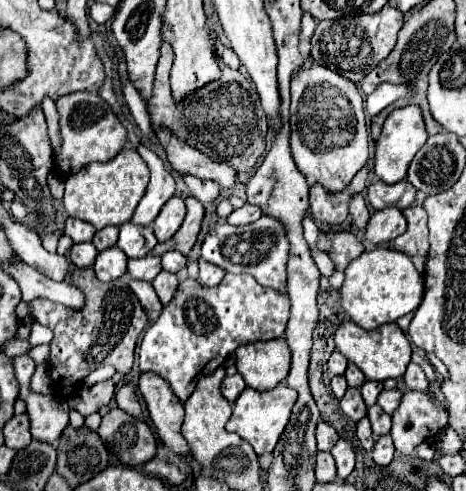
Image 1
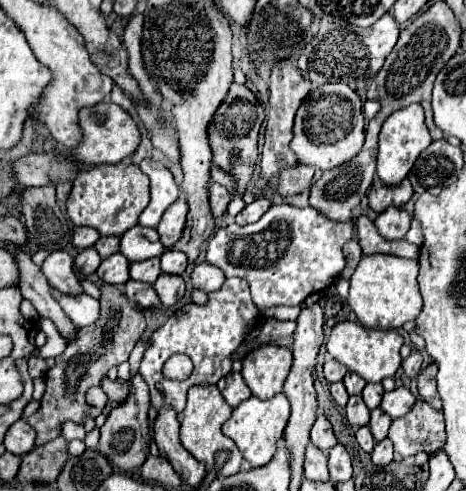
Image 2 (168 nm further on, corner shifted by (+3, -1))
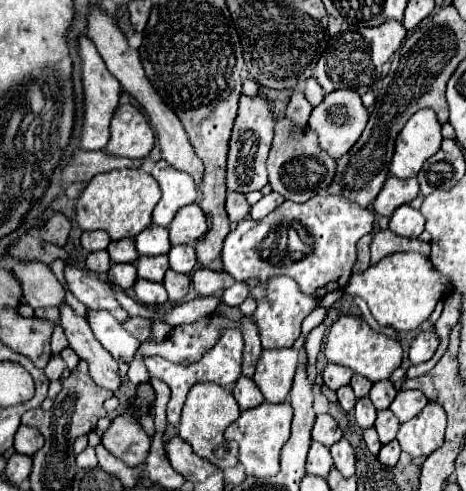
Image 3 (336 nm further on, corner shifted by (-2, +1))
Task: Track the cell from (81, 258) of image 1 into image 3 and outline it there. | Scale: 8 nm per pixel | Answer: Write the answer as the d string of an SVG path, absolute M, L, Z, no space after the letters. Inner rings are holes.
M93 251L93 253L87 255L85 265L87 265L89 271L95 271L95 273L107 273L109 267L111 267L111 259L109 259L107 251Z

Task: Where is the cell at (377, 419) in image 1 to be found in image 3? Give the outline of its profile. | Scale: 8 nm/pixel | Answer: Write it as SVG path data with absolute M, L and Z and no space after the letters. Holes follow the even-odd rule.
M391 409L377 411L375 429L377 429L377 433L379 433L379 441L381 441L381 443L389 443L389 441L395 439L395 433L397 433L397 429L399 429L399 421L397 421L397 417L391 413Z

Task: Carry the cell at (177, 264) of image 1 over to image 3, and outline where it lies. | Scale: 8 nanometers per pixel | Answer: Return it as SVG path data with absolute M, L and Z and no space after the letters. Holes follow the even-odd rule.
M193 245L171 247L171 251L167 255L169 255L169 267L177 273L191 273L197 267Z

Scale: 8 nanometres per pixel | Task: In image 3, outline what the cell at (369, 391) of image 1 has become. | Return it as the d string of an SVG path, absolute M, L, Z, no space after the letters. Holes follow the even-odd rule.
M387 379L387 381L377 381L377 383L373 383L369 397L371 397L371 401L373 401L373 405L375 405L377 409L387 409L387 407L391 405L391 399L395 399L395 393L397 393L397 391L395 391L393 383Z

